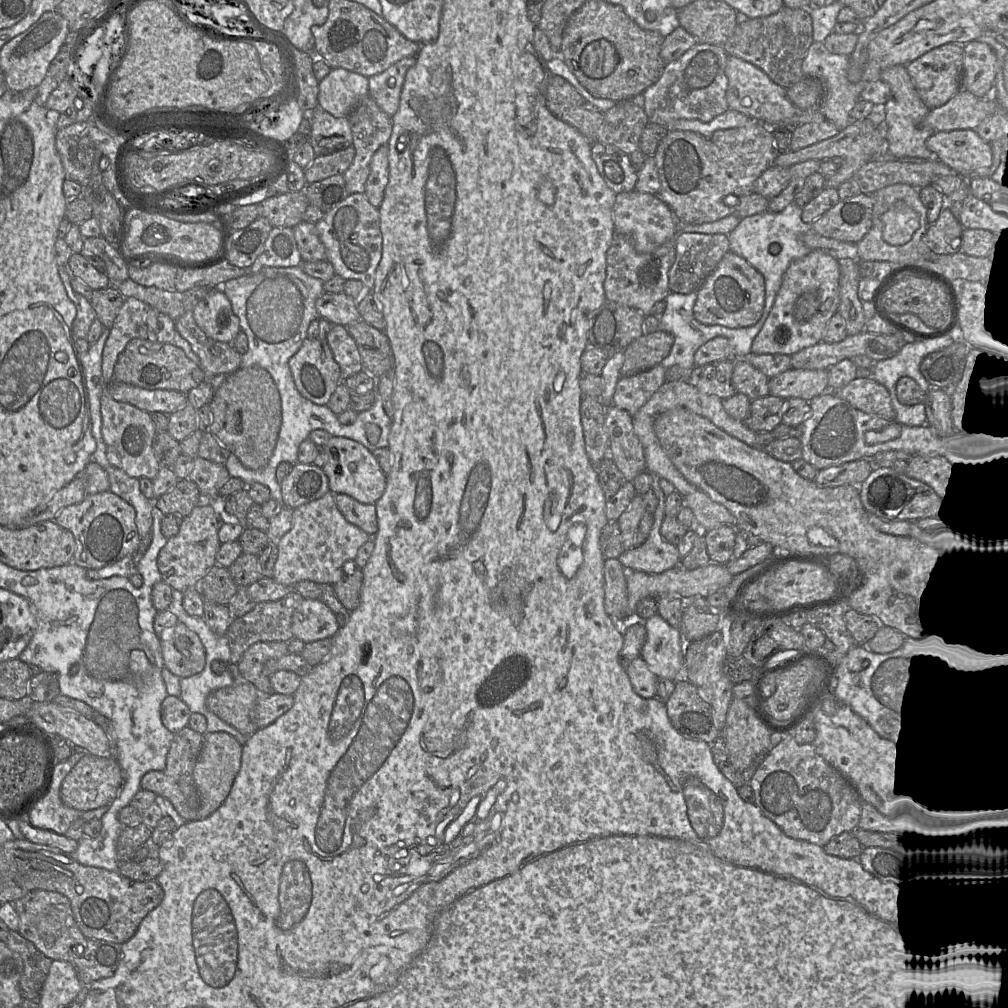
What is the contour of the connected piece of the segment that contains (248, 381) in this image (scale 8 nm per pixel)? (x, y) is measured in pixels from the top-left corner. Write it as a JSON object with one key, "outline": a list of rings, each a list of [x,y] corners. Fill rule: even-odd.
{"outline":[[[258,365],[240,367],[227,375],[216,388],[209,407],[212,423],[208,431],[245,467],[252,470],[265,468],[282,424],[281,397],[269,372]]]}

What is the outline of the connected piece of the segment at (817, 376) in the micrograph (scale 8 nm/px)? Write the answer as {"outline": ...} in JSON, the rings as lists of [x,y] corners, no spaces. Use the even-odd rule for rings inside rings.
{"outline":[[[790,368],[769,379],[770,394],[785,400],[801,398],[809,402],[827,390],[828,370]]]}

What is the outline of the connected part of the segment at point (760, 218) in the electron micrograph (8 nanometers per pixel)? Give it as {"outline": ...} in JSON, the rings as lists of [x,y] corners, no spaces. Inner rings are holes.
{"outline":[[[795,203],[788,205],[779,213],[766,210],[741,219],[737,227],[727,235],[730,246],[729,252],[744,258],[764,277],[766,296],[761,319],[767,319],[789,265],[811,251],[802,241],[802,236],[812,231],[812,226],[805,223],[801,215],[802,207]],[[773,243],[778,243],[781,246],[781,251],[775,255],[769,250]]]}

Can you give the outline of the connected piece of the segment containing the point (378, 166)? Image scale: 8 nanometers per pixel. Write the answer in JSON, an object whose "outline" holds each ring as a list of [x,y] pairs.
{"outline":[[[382,145],[374,153],[371,164],[370,173],[366,181],[365,195],[376,208],[381,205],[385,188],[389,179],[389,148],[388,145]]]}

